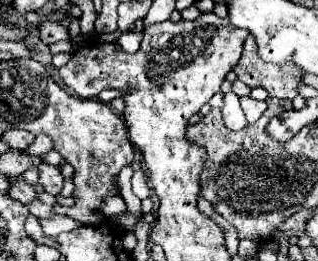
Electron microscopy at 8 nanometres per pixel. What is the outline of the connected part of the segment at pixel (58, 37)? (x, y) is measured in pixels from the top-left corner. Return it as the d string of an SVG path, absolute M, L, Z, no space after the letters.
M47 21L47 23L41 23L39 25L39 37L45 45L51 45L51 43L57 43L57 41L63 41L63 39L69 39L69 31L59 25L59 23L53 23L53 21Z

